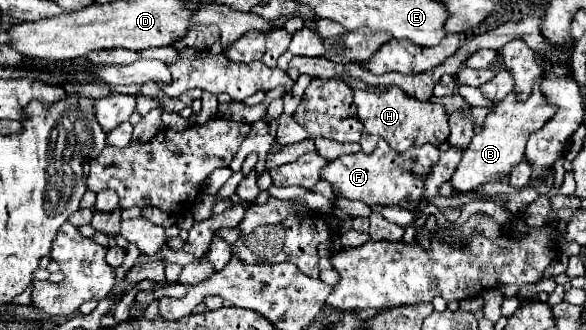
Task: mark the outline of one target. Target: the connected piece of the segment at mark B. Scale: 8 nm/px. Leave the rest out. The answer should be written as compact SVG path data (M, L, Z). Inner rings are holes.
M538 77L534 81L532 93L528 95L526 101L520 101L518 95L512 91L492 107L492 111L484 119L482 131L474 135L474 139L470 141L468 149L462 155L460 165L456 167L456 173L450 179L454 189L458 189L460 193L470 193L484 183L492 183L496 179L496 175L510 175L512 165L516 165L524 159L524 151L526 151L530 133L540 129L558 111L558 107L550 105L546 95L540 91L542 81L544 81L542 77Z

